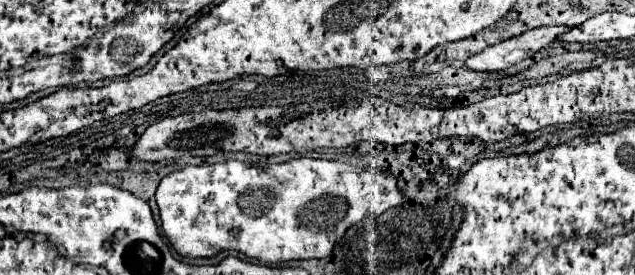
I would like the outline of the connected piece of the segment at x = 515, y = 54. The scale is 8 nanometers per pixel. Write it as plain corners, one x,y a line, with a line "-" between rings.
562,25
538,27
532,31
526,31
520,37
512,37
508,41
496,43
492,47
486,47
480,53
468,57
464,67
474,69
474,71
504,71
504,69
512,67
514,63
520,63
526,57
532,57
542,47
550,45
562,33
566,33
566,27
562,27

